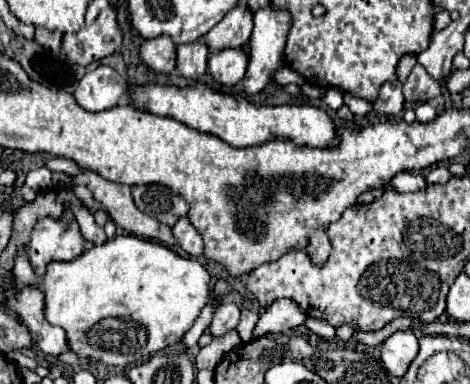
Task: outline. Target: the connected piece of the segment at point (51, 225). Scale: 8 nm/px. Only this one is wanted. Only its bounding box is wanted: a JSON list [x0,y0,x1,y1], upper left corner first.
[28,216,84,276]

